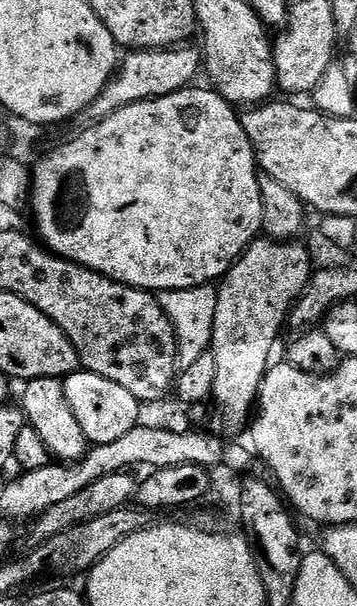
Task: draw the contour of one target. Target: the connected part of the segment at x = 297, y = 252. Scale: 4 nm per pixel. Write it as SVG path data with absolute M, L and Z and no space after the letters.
M259 237L236 259L218 284L216 320L213 321L209 352L216 362L213 402L219 406L219 415L229 426L239 427L248 422L259 398L259 386L272 362L275 338L295 298L306 287L308 290L312 279L311 255L299 241Z

